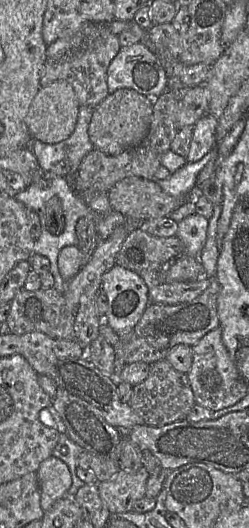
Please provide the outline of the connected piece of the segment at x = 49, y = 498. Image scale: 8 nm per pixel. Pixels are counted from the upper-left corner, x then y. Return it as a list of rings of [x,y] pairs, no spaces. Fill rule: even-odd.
[[[50,456],[44,460],[37,471],[41,494],[41,507],[47,512],[59,499],[67,496],[72,477],[66,463]]]

